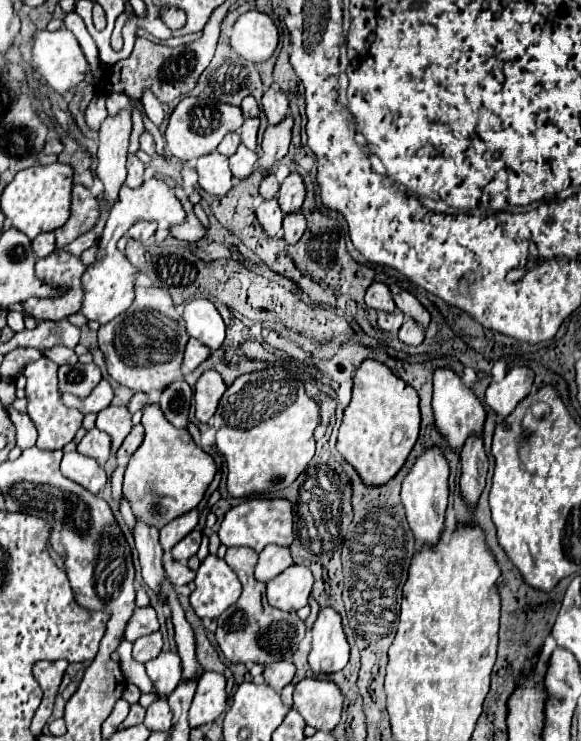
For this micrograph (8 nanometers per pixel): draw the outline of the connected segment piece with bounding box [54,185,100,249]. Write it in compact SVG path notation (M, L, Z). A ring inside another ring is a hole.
M74 185L72 189L72 215L70 219L56 229L56 247L62 249L70 245L76 237L94 229L100 219L100 203L84 185Z

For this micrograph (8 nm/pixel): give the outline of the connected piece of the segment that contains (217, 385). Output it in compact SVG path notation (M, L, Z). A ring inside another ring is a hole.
M218 371L202 373L202 377L198 379L198 383L194 387L194 403L196 403L196 419L198 421L206 423L214 415L224 391L226 391L226 383L222 381Z

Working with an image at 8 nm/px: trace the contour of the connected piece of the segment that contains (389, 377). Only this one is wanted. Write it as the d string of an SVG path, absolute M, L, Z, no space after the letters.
M366 359L354 375L352 401L344 409L344 419L338 431L338 451L360 473L366 485L384 485L406 463L420 429L418 393L384 363Z

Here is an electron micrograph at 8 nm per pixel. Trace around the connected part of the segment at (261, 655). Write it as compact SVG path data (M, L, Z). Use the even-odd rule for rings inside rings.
M230 547L226 551L224 561L228 563L228 567L240 579L242 595L234 605L230 605L216 619L218 621L216 641L218 641L220 649L222 649L222 653L232 663L268 665L268 663L282 661L282 659L288 661L296 653L298 643L304 639L304 633L306 633L304 621L296 613L280 611L280 609L272 607L266 601L266 595L264 595L266 583L260 583L260 581L254 579L254 567L256 567L256 561L258 561L258 553L256 551L252 551L248 547Z

